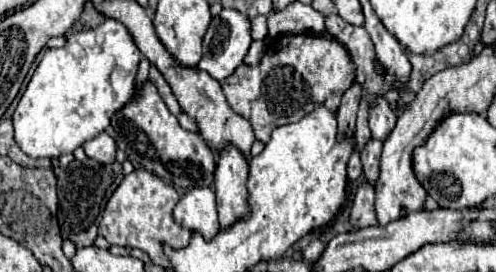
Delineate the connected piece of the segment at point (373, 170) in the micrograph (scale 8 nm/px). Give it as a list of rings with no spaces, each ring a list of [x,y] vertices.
[[[368,139],[368,143],[364,145],[364,149],[360,151],[362,155],[362,165],[364,165],[364,177],[372,177],[372,183],[376,181],[380,169],[380,149],[382,149],[382,143],[380,139]]]

